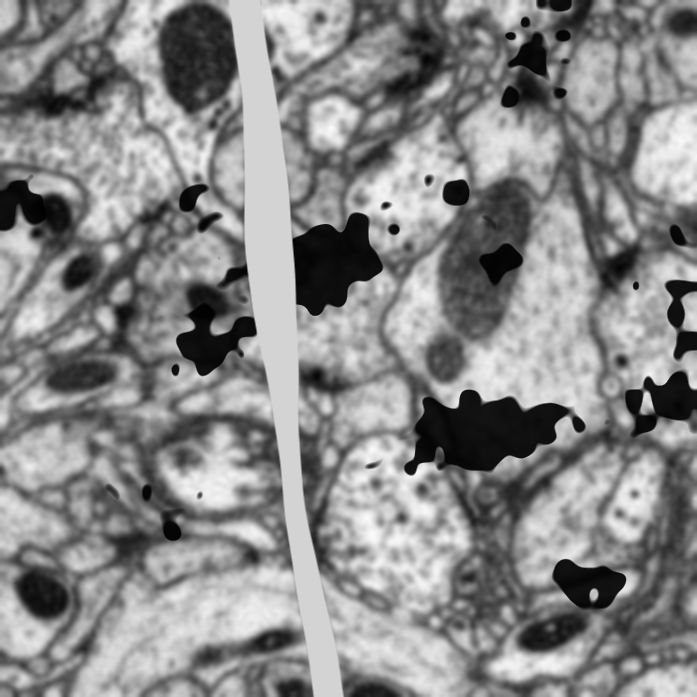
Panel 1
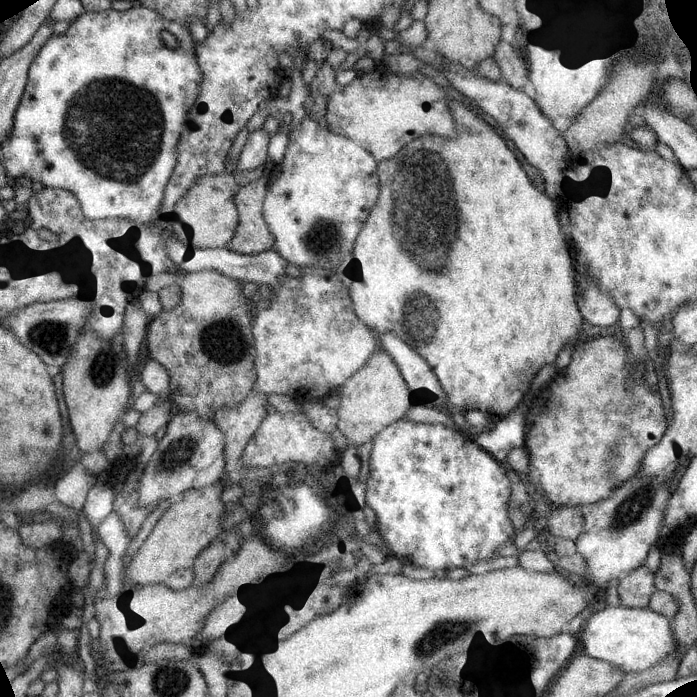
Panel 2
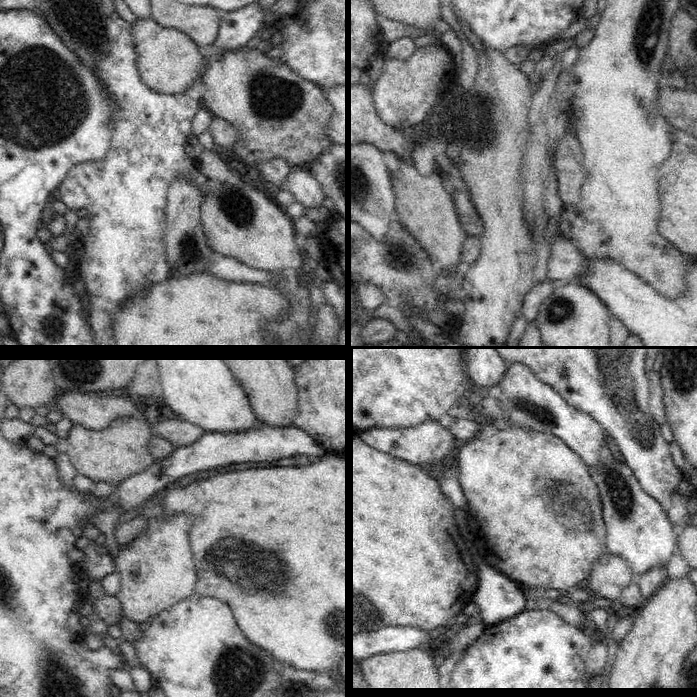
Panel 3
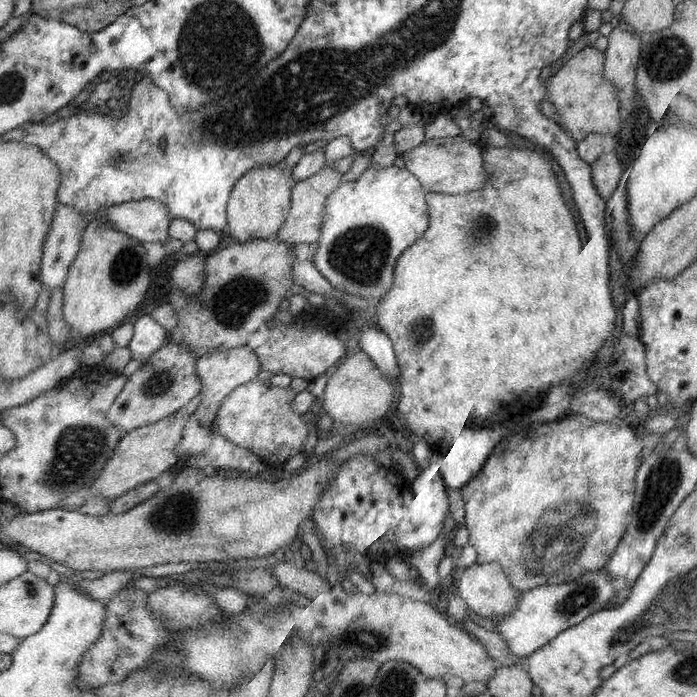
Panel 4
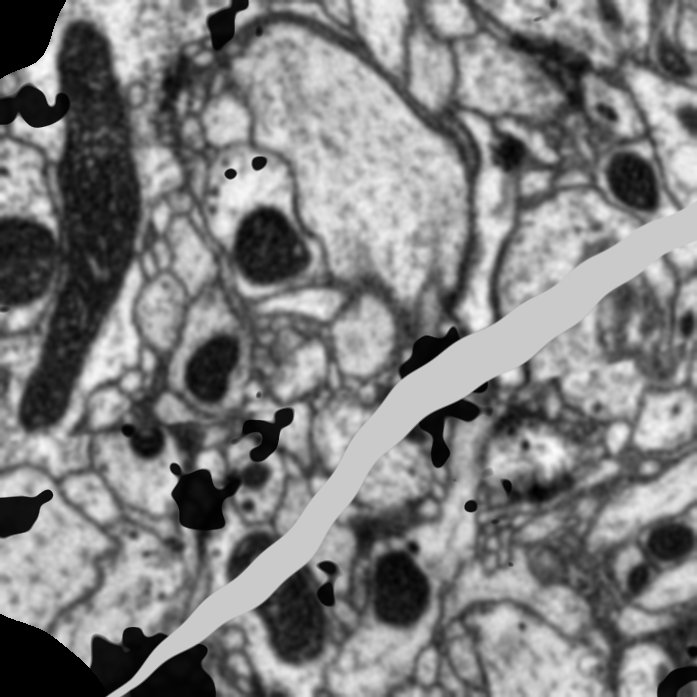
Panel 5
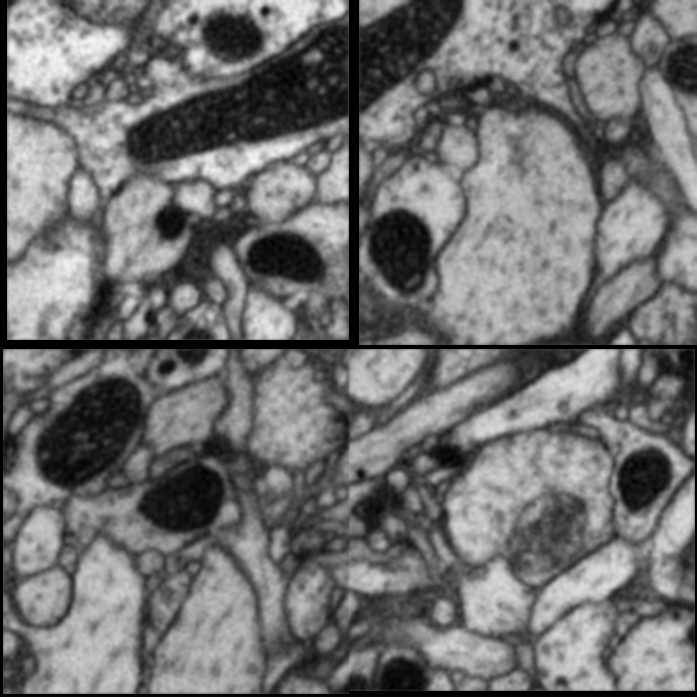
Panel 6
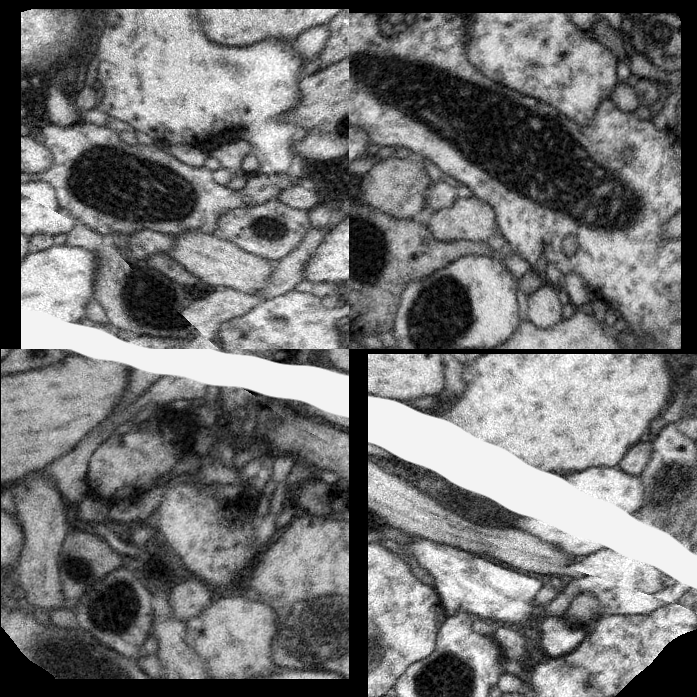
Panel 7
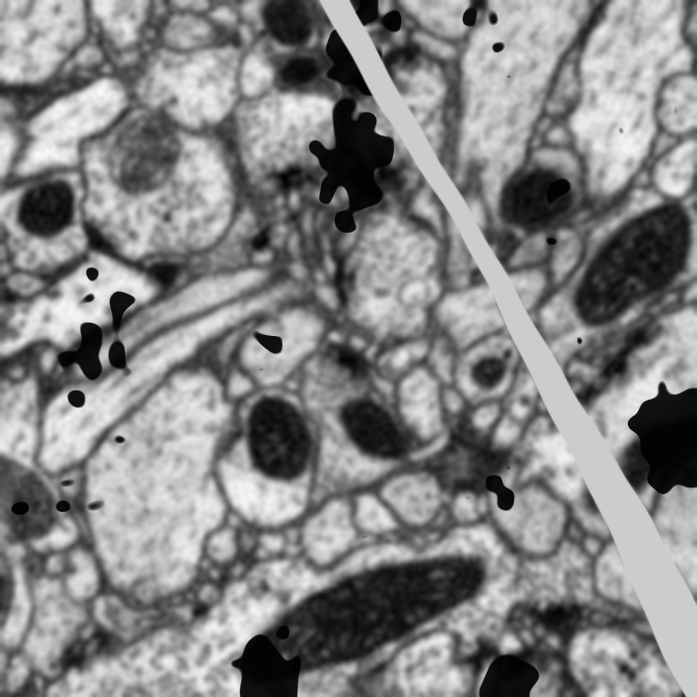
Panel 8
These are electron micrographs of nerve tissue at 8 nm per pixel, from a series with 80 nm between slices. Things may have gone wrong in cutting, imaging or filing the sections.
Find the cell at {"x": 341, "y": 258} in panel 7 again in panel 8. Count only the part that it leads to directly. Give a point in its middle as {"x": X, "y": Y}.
{"x": 420, "y": 408}

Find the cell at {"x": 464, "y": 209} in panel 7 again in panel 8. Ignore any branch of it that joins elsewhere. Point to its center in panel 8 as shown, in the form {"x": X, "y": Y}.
{"x": 328, "y": 535}

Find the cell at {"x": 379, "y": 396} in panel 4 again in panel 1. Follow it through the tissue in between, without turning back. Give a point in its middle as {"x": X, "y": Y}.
{"x": 386, "y": 405}

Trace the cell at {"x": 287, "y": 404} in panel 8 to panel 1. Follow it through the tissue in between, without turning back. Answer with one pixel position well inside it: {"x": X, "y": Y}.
{"x": 401, "y": 204}

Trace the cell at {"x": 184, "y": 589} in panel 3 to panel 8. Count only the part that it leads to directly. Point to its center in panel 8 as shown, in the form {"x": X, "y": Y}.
{"x": 222, "y": 546}

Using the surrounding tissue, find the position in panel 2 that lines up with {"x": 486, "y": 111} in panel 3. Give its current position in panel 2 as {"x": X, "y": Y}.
{"x": 313, "y": 522}

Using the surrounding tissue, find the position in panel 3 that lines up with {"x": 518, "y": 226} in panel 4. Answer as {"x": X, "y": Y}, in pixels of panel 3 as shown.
{"x": 230, "y": 520}

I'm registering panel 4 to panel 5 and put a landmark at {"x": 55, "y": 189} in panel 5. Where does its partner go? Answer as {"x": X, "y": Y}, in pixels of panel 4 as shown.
{"x": 294, "y": 47}

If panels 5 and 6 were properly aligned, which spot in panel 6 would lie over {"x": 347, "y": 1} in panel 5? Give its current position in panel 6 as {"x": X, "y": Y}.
{"x": 630, "y": 174}

